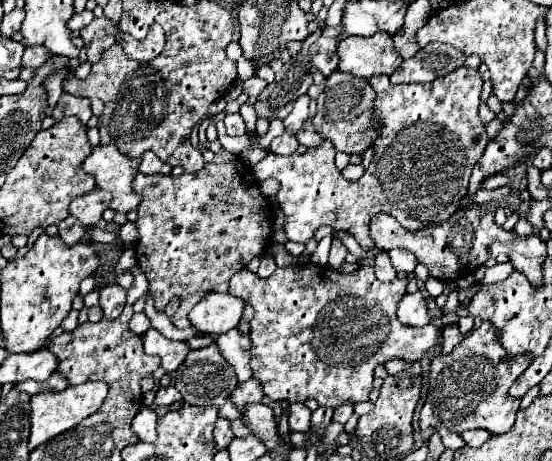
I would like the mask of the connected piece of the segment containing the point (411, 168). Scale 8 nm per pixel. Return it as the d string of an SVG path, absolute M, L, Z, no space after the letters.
M458 68L452 74L444 78L436 78L428 84L392 84L388 76L372 76L370 84L376 90L376 114L382 122L380 138L374 144L374 160L368 166L366 174L358 182L346 182L335 166L334 145L325 140L320 146L308 148L304 154L268 154L264 160L260 160L252 172L256 178L276 178L280 182L278 202L282 212L286 214L286 236L292 242L306 244L318 226L332 226L334 230L344 230L352 234L358 244L368 250L372 244L372 238L368 234L368 222L380 214L406 214L406 220L402 218L402 224L406 224L408 230L422 230L430 224L446 222L460 206L460 198L466 196L468 190L468 176L470 168L478 162L478 156L484 154L484 148L488 146L488 134L478 118L478 100L482 90L482 76L474 68Z

